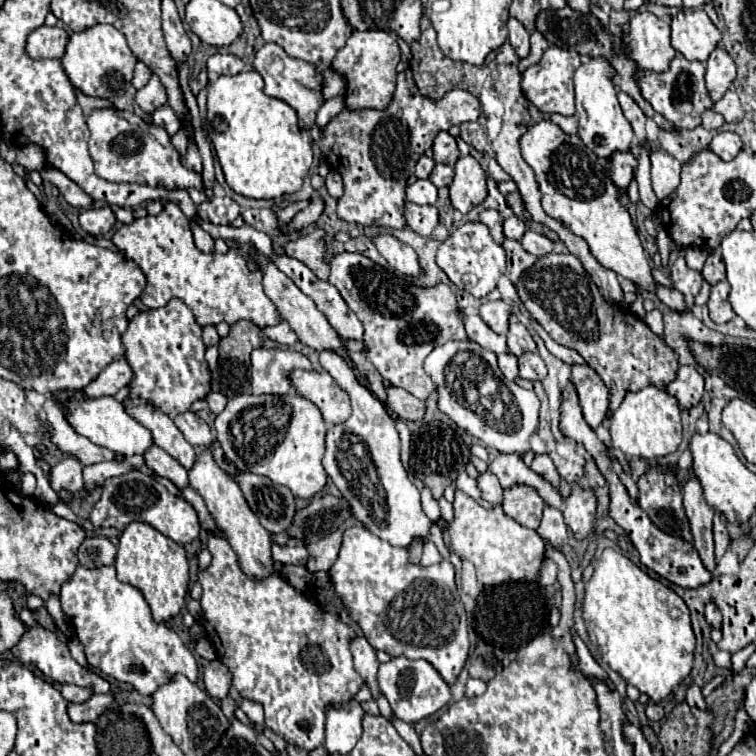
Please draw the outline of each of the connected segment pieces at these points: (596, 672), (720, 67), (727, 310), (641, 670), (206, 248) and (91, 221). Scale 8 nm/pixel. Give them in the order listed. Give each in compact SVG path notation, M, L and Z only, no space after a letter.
M573 632L573 642L575 642L575 646L577 646L577 658L579 658L579 664L577 664L577 668L585 674L585 676L595 676L595 678L603 678L605 682L607 682L607 686L611 686L611 688L615 688L613 686L613 682L609 680L609 676L607 676L607 672L595 662L595 658L591 656L591 652L587 650L587 646L585 646L585 642L577 636L577 632Z
M717 46L707 60L705 80L707 90L715 102L729 90L731 82L735 80L735 62L721 46Z
M721 280L721 282L711 286L711 296L709 296L707 306L709 306L709 316L715 324L725 324L735 316L731 304L727 300L727 294L729 294L729 282L727 280Z
M613 548L603 550L601 558L597 560L591 580L585 584L583 620L587 624L591 642L599 648L601 658L615 672L619 672L627 684L647 694L653 702L665 700L673 692L673 688L681 684L685 676L689 676L693 668L695 634L691 630L691 618L689 618L687 604L669 586L651 578L647 572L635 566L627 556L623 556L621 552Z
M191 220L191 228L193 228L193 236L195 236L195 244L199 246L201 252L213 252L213 238L199 226L195 224L195 220Z
M101 206L101 208L91 208L91 210L83 210L79 216L79 226L91 234L91 236L103 236L109 230L113 230L117 218L113 214L113 210L109 206Z

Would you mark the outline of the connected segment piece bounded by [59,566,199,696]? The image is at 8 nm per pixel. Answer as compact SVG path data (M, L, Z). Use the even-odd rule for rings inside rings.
M77 566L73 578L61 587L59 599L77 638L85 646L89 666L103 676L131 684L141 696L151 696L159 686L171 682L175 674L183 674L191 682L197 680L199 666L193 654L173 630L151 618L143 594L119 582L113 566L95 570Z

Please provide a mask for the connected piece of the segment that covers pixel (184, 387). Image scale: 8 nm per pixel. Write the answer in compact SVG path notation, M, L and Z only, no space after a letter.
M177 298L163 308L145 310L133 316L121 340L125 346L125 360L133 370L129 398L143 398L169 418L175 418L187 412L195 400L209 394L211 374L203 358L205 344L201 340L201 326L195 322L191 310Z

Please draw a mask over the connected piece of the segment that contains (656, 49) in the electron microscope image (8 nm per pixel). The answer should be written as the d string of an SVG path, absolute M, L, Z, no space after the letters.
M651 12L635 14L629 22L625 42L631 58L635 58L643 70L651 72L665 72L677 54L671 46L669 24Z

